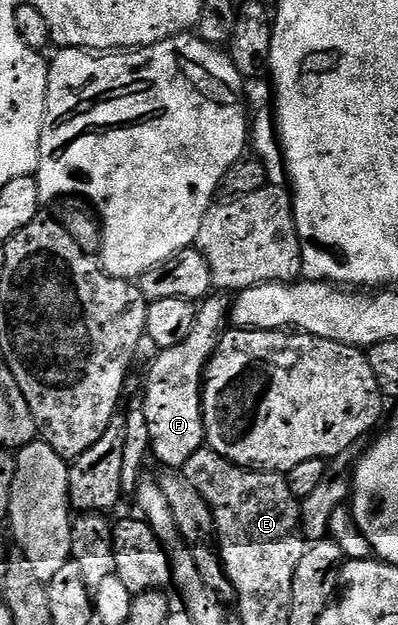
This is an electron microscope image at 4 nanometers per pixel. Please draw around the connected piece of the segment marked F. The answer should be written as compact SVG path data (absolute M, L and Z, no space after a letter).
M209 295L197 307L194 326L178 346L162 348L155 353L156 357L148 368L148 377L144 380L142 411L149 430L150 452L153 457L156 455L158 463L168 468L183 469L184 463L206 444L204 407L200 405L204 370L220 344L220 337L225 335L226 313L233 302L231 295L216 295Z

